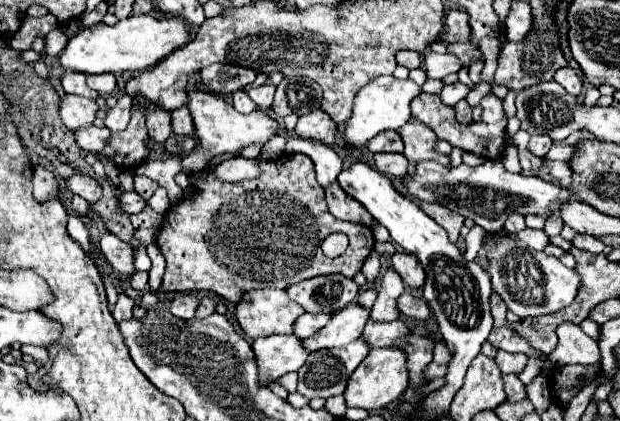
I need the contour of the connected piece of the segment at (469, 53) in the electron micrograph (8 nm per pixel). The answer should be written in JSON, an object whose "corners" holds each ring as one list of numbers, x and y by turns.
{"corners":[[449,43,447,51,457,55,463,65,471,65,471,61,481,59,481,51,477,49,475,43]]}

